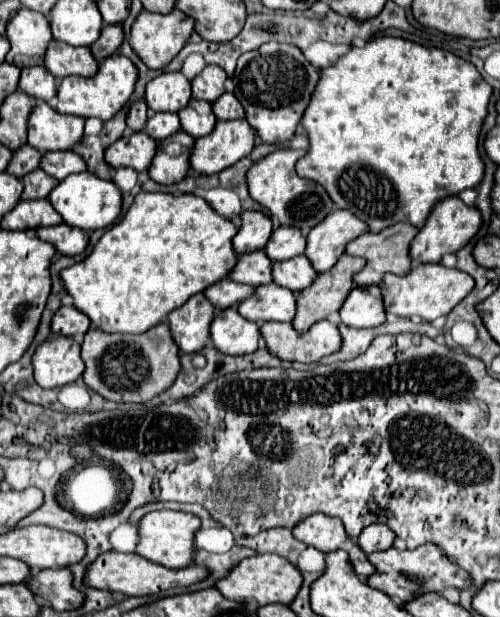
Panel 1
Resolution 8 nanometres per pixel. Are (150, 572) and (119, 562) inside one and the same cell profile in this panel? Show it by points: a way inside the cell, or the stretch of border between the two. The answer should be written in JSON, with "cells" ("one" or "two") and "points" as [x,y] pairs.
{"cells":"one","points":[[134,568]]}

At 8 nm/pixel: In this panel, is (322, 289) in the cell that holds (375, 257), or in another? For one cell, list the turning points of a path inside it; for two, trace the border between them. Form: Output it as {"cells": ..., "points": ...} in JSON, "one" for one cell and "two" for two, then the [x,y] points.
{"cells":"two","points":[[345,254],[353,255],[354,257],[361,257],[366,260],[366,266],[353,276],[355,286]]}

